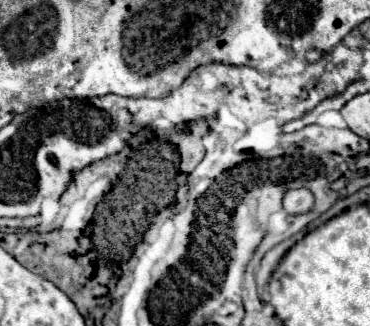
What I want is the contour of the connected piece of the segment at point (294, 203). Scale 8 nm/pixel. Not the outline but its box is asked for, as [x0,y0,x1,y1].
[284,189,314,215]

